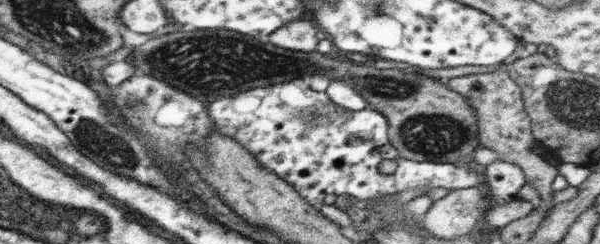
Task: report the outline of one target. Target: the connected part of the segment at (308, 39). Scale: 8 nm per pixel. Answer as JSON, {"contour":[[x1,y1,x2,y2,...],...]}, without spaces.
{"contour":[[307,18,287,22,287,25,282,25,270,33,268,41,286,50,312,52,320,41,316,34,318,28,311,19]]}

